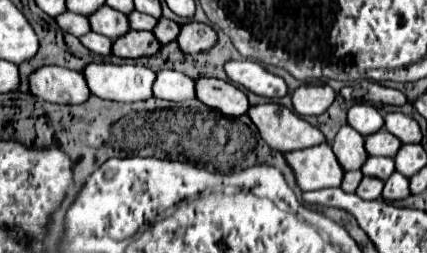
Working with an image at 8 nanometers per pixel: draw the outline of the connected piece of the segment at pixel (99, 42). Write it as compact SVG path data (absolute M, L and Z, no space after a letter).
M91 31L91 33L83 35L83 37L79 37L79 41L81 41L89 51L93 51L93 53L97 53L97 55L111 55L111 45L113 45L113 41L111 41L109 37L103 37L103 35Z

